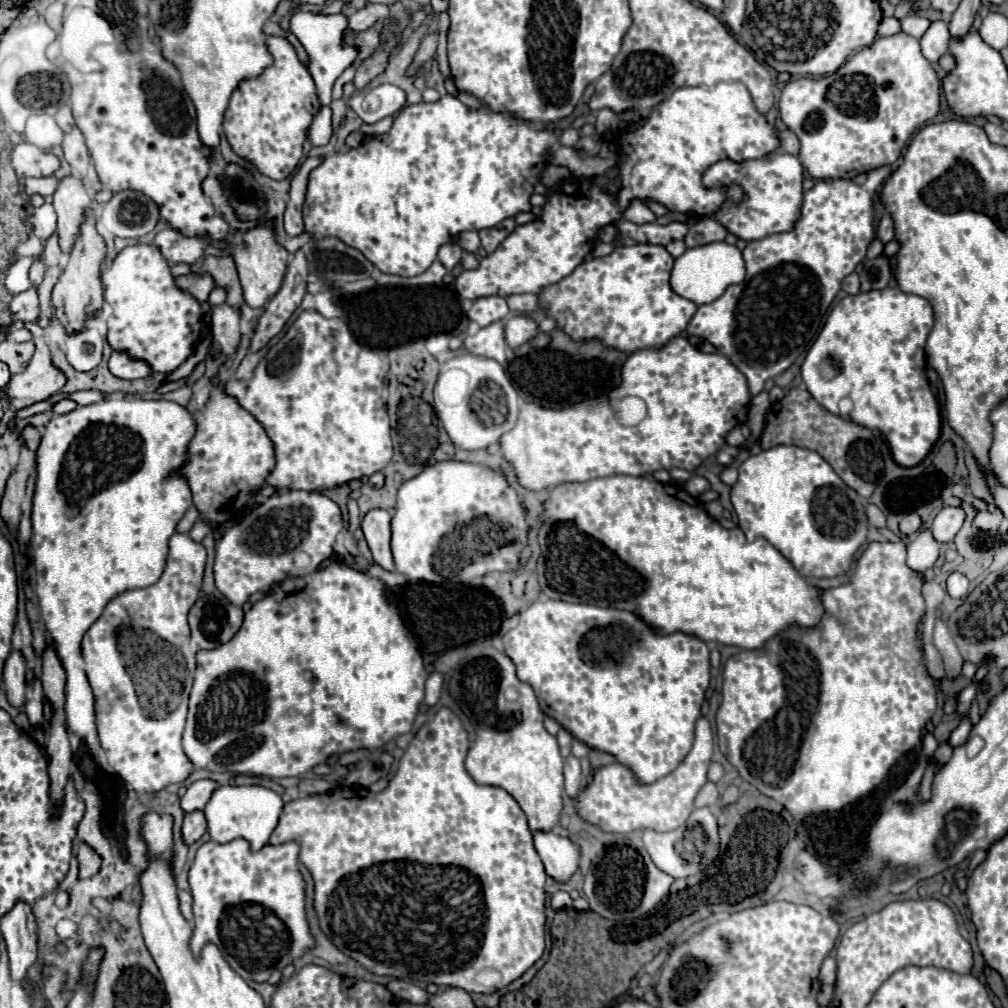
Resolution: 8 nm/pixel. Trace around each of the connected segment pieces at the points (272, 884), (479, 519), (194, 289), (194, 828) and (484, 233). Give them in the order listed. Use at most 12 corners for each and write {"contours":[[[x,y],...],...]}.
{"contours":[[[204,842],[192,954],[244,980],[308,954],[298,842]],[[442,460],[398,488],[392,556],[410,580],[526,562],[504,472]],[[210,274],[178,276],[176,284],[198,302],[208,300],[214,288]],[[202,812],[186,814],[182,840],[186,846],[206,832]],[[514,218],[494,228],[480,230],[486,252],[494,252],[514,230]]]}

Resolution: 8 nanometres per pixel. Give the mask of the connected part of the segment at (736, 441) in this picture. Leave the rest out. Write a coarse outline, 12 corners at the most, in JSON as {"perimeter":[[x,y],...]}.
{"perimeter":[[746,424],[732,428],[726,444],[740,448],[748,440]]}

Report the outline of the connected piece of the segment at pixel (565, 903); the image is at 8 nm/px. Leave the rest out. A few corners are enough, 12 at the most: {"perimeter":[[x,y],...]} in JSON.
{"perimeter":[[556,892],[550,900],[552,910],[570,908],[568,892]]}

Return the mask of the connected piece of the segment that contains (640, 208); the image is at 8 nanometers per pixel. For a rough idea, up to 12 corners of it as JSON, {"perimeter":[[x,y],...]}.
{"perimeter":[[634,200],[624,220],[634,224],[656,222],[644,202]]}

